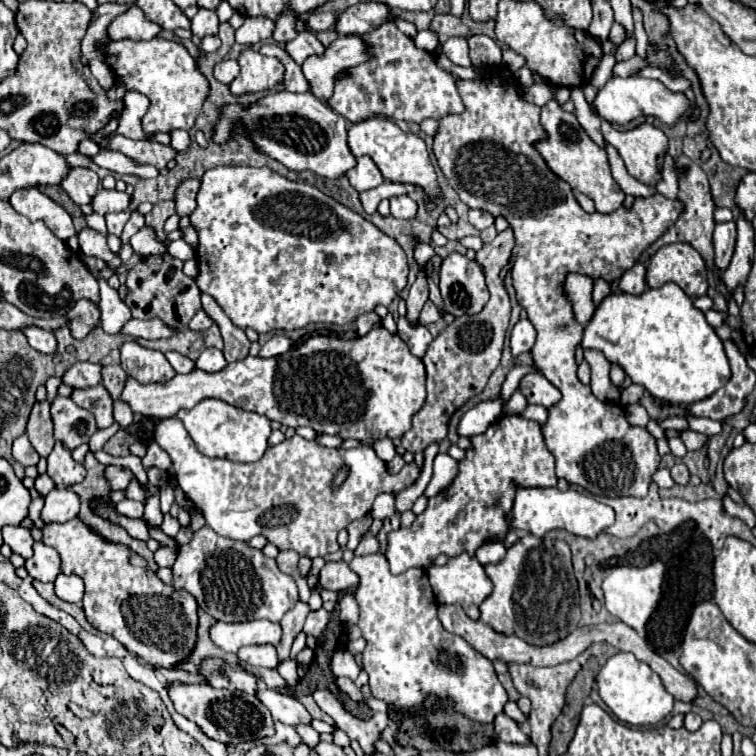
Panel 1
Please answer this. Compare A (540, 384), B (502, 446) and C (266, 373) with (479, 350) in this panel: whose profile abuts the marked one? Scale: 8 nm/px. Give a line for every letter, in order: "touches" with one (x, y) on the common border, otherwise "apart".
A: apart
B: apart
C: touches (423, 401)

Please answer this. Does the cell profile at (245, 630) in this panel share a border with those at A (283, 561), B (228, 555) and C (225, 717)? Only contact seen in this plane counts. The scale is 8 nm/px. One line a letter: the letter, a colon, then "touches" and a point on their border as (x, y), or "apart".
A: apart
B: touches (249, 620)
C: apart

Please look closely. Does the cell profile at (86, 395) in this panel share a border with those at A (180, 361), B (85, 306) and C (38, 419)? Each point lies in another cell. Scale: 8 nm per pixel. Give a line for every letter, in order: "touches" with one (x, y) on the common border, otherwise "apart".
A: apart
B: apart
C: apart

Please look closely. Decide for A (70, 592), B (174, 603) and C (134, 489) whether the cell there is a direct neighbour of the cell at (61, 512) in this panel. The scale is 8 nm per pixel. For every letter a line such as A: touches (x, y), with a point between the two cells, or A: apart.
A: apart
B: touches (63, 521)
C: apart

